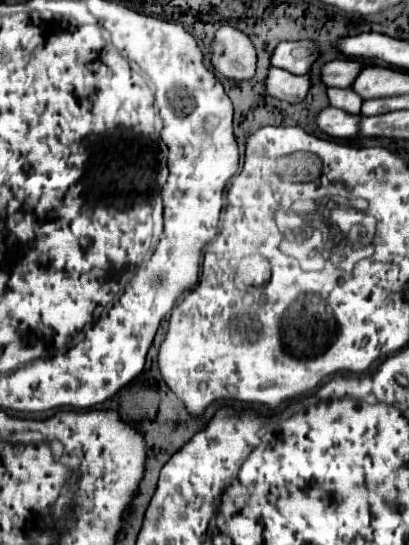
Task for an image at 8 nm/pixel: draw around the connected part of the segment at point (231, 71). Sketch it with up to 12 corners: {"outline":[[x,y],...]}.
{"outline":[[222,25],[210,55],[214,71],[244,81],[256,69],[254,45]]}

